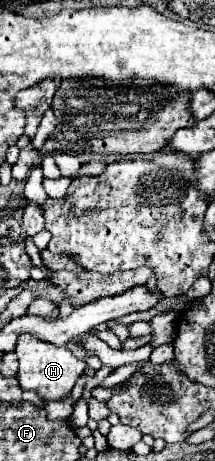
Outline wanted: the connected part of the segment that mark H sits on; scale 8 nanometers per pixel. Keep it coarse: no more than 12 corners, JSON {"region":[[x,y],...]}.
{"region":[[18,338],[20,386],[62,400],[84,370],[66,346]]}

